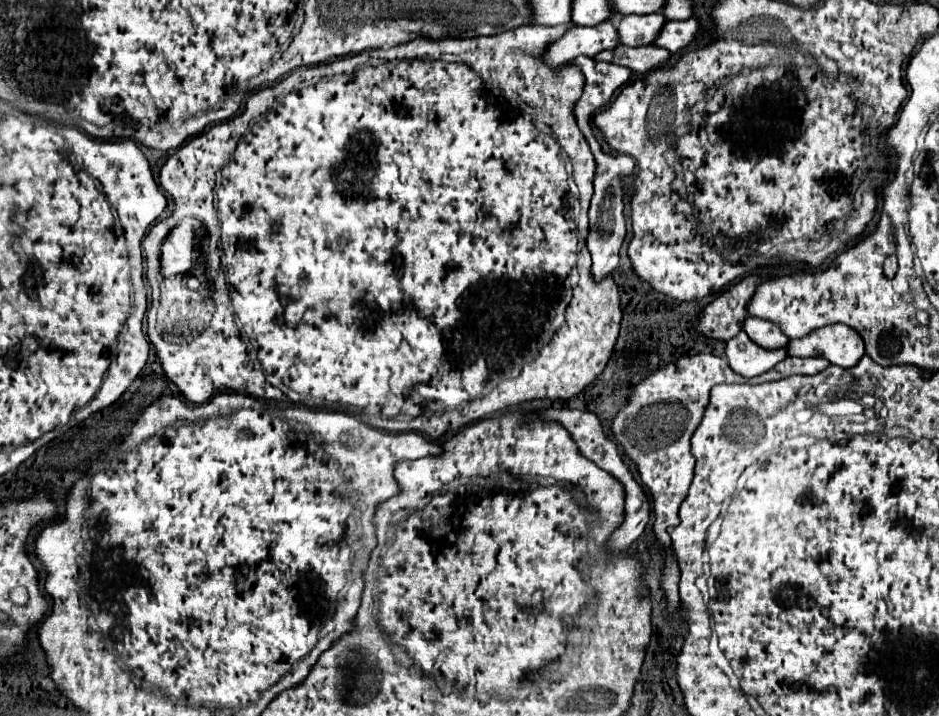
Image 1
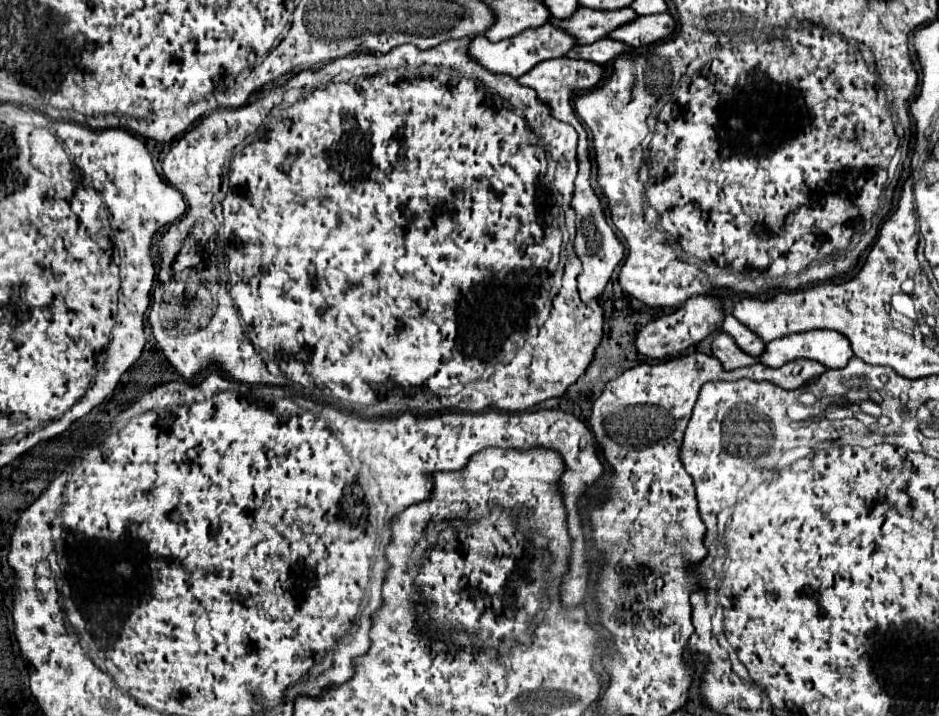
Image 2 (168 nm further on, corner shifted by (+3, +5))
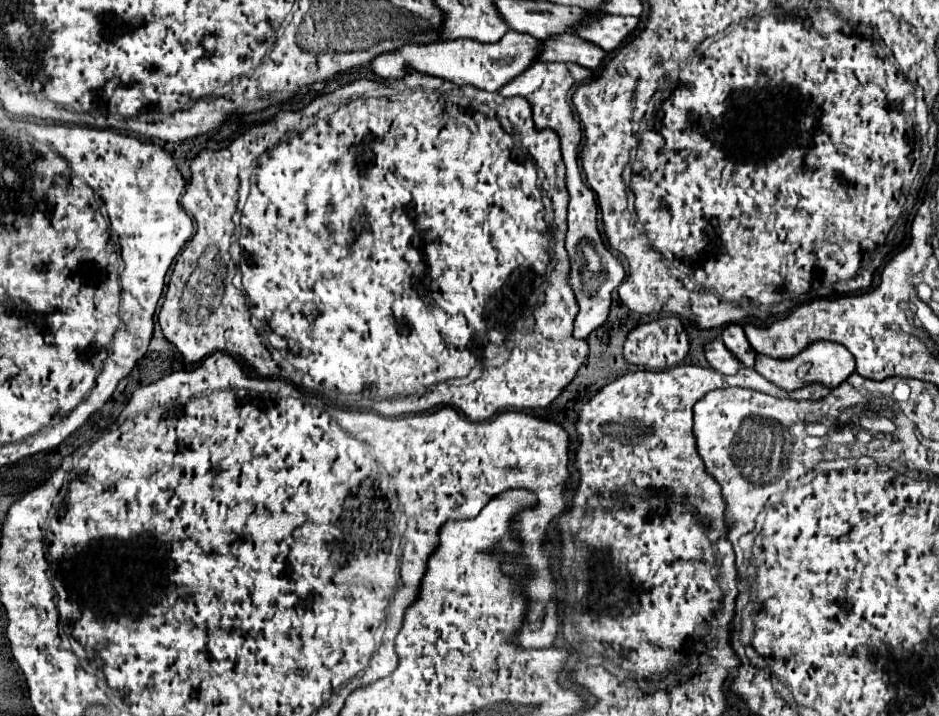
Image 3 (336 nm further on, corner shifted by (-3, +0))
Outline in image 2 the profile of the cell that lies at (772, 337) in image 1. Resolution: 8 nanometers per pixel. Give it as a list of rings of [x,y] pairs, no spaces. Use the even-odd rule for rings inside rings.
[[[725,316],[725,320],[723,320],[723,332],[727,332],[743,352],[747,352],[747,354],[751,354],[755,358],[765,348],[763,340],[759,336],[755,336],[749,328],[745,328],[735,316]]]

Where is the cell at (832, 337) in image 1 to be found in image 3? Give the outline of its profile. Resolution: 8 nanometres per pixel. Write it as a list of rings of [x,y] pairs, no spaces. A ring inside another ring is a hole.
[[[817,341],[817,343],[813,343],[813,347],[807,347],[793,359],[769,359],[767,355],[757,355],[755,369],[765,379],[769,379],[771,383],[775,383],[781,389],[793,391],[793,389],[797,389],[805,383],[813,383],[813,381],[823,383],[833,389],[833,387],[841,385],[855,371],[855,363],[853,363],[853,355],[849,355],[849,351],[845,351],[845,347],[841,347],[841,343]]]

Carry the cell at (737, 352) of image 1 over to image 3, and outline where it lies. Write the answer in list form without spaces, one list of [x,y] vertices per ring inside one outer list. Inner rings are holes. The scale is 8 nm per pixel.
[[[713,339],[711,343],[705,345],[705,357],[707,357],[709,365],[723,375],[737,375],[739,369],[743,367],[741,361],[737,361],[733,357],[733,353],[725,347],[725,343],[721,339]]]

